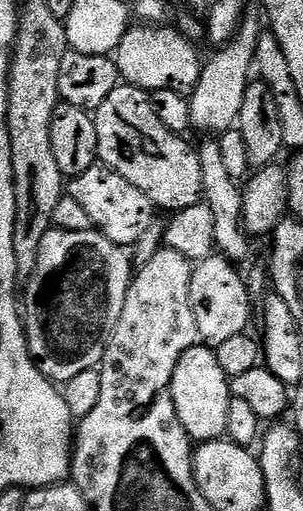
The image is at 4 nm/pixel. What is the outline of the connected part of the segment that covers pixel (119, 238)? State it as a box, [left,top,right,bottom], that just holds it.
[69,164,157,248]

